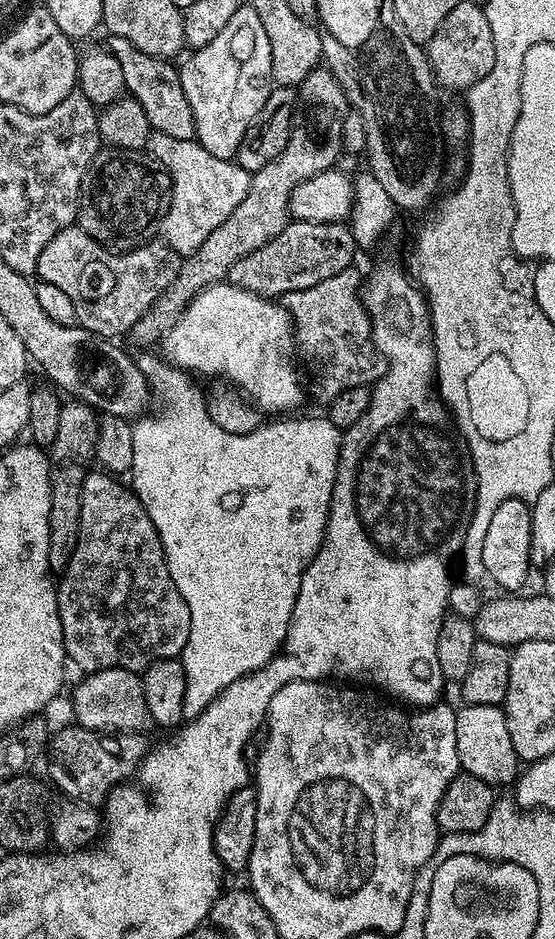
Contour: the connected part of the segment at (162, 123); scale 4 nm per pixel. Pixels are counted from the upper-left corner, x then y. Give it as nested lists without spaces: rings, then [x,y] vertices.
[[[114,35],[107,37],[108,51],[118,58],[122,66],[122,78],[125,89],[130,93],[131,99],[136,100],[146,110],[146,118],[150,122],[152,131],[170,134],[170,138],[190,140],[195,137],[194,114],[190,114],[190,102],[186,102],[186,94],[182,94],[182,82],[175,63],[160,60],[157,56],[142,54],[138,46],[130,46],[126,38]]]

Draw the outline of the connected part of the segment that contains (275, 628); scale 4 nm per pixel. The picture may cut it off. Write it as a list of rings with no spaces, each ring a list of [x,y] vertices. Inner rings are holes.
[[[159,362],[151,369],[147,369],[148,386],[152,395],[164,408],[156,413],[145,414],[132,424],[134,434],[134,462],[130,473],[130,487],[136,497],[142,502],[146,514],[150,514],[150,522],[154,522],[154,530],[158,530],[162,550],[166,558],[166,566],[170,570],[170,578],[174,578],[174,586],[178,594],[186,602],[190,610],[190,638],[186,642],[182,653],[182,663],[186,674],[186,694],[184,695],[184,715],[191,718],[196,716],[213,698],[221,692],[230,682],[243,676],[249,676],[263,664],[271,662],[273,656],[280,651],[290,618],[294,614],[294,602],[298,598],[298,590],[302,582],[302,574],[308,569],[308,563],[316,557],[320,543],[324,541],[324,531],[328,521],[328,511],[334,490],[334,478],[338,470],[340,457],[341,429],[330,422],[327,415],[304,416],[301,420],[288,420],[292,418],[276,418],[273,424],[261,423],[260,427],[246,434],[230,434],[218,426],[208,413],[205,393],[196,392],[197,381],[183,368],[177,368],[167,362]]]

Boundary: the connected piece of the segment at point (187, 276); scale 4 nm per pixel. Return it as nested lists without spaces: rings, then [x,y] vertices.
[[[317,66],[298,86],[298,103],[292,114],[292,129],[288,135],[286,146],[278,158],[266,162],[262,170],[252,173],[250,190],[246,190],[246,198],[238,202],[234,214],[194,250],[194,254],[183,257],[178,274],[166,290],[152,303],[150,310],[134,322],[130,339],[136,344],[159,345],[165,334],[182,318],[189,302],[204,288],[221,283],[227,277],[230,266],[238,262],[238,258],[246,258],[246,254],[254,254],[270,238],[278,238],[284,227],[290,223],[288,207],[294,194],[294,186],[298,182],[306,182],[306,178],[314,178],[314,174],[322,174],[327,168],[339,161],[344,147],[342,146],[342,122],[346,122],[346,114],[350,105],[344,87],[334,78],[327,67]]]

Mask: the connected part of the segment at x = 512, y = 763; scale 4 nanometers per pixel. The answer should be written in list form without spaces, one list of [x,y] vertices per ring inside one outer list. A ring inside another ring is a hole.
[[[464,704],[456,713],[456,745],[461,769],[474,774],[474,778],[493,786],[511,785],[517,779],[518,761],[503,707]]]

